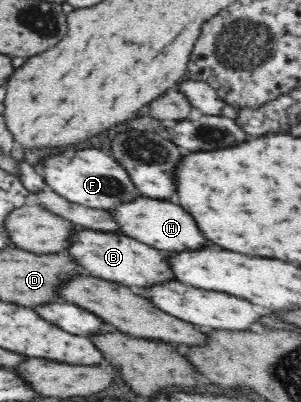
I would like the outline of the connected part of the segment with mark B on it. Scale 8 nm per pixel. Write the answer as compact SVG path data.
M76 229L75 238L71 248L66 251L77 258L83 268L89 272L105 278L105 280L115 280L125 286L141 286L141 288L151 288L151 286L161 286L165 282L175 282L177 276L173 272L173 266L165 254L153 246L149 246L135 238L127 238L121 234L109 234L108 232L95 232L87 229Z

